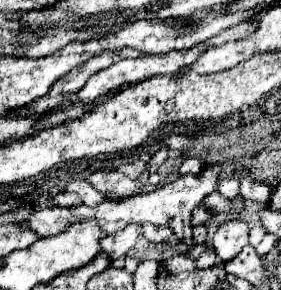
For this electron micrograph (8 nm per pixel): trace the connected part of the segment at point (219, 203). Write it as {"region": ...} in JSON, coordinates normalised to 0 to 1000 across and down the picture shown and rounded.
{"region":[[[762,655],[754,669],[740,669],[719,697],[719,710],[733,724],[747,724],[754,738],[804,738],[804,731],[854,731],[868,717],[868,683],[840,676],[840,683],[797,683],[776,655]]]}

